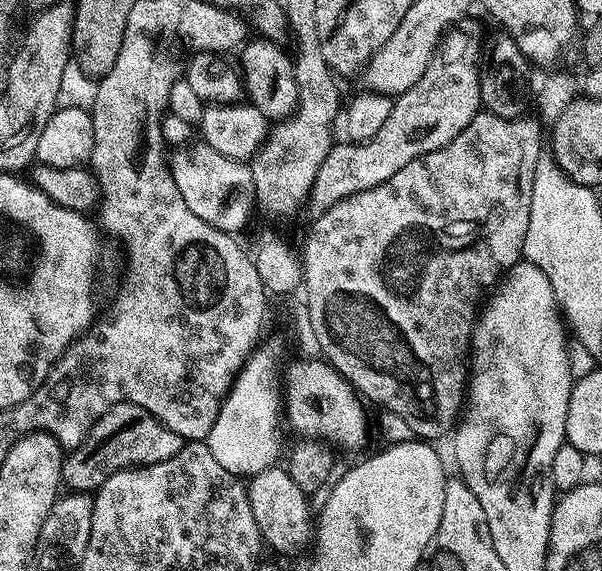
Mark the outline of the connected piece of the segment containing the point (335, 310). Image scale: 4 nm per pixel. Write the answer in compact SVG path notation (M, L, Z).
M479 112L468 124L468 128L464 128L464 132L460 132L460 136L453 138L448 144L444 144L444 148L436 148L436 152L428 152L424 156L420 156L416 160L412 160L412 164L407 164L405 168L400 168L400 172L396 172L396 176L392 176L392 180L388 180L384 184L380 184L376 188L368 188L364 192L356 192L352 196L348 196L344 200L340 200L325 211L325 213L317 215L313 219L314 223L310 226L310 235L306 238L306 247L301 247L300 257L302 259L302 286L306 290L306 302L304 308L308 312L308 316L312 320L312 332L316 332L316 340L322 349L321 357L325 359L329 365L333 366L355 391L367 403L375 402L378 408L383 411L391 410L397 416L402 416L405 423L410 427L414 436L422 440L435 440L441 434L449 435L455 429L456 423L460 418L460 411L464 406L464 399L468 393L468 359L472 354L472 339L474 336L474 323L478 321L480 313L480 303L483 301L484 295L487 293L486 286L493 287L523 257L522 249L524 248L524 236L528 236L528 212L530 211L530 185L534 179L536 172L536 164L539 158L543 157L542 150L542 126L534 118L526 118L527 116L519 116L517 118L505 118L504 116L496 116L489 112Z

